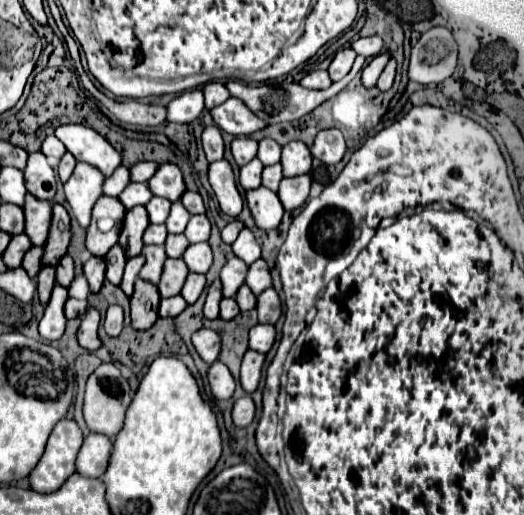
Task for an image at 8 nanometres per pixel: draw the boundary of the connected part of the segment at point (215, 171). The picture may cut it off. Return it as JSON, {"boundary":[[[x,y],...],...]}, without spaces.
{"boundary":[[[228,160],[212,162],[210,170],[208,170],[208,180],[218,198],[220,210],[224,214],[236,218],[242,212],[244,202],[242,202],[242,196],[238,194],[236,182],[234,182],[234,172],[232,172],[232,166],[228,164]]]}

